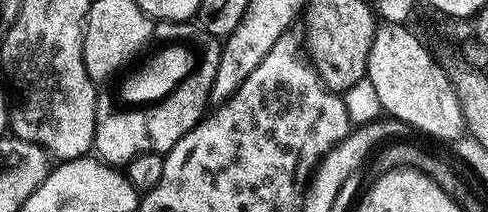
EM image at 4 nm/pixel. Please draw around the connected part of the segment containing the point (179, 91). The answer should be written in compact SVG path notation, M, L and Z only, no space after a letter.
M209 38L204 42L206 44L201 48L201 58L199 54L189 75L158 102L129 106L124 109L126 112L116 112L113 109L113 96L98 95L93 148L100 159L110 166L127 166L135 157L147 154L151 149L167 153L175 146L175 142L179 142L179 138L186 136L200 123L210 105L211 82L215 82L215 70L219 70L221 57L221 44L216 39Z

